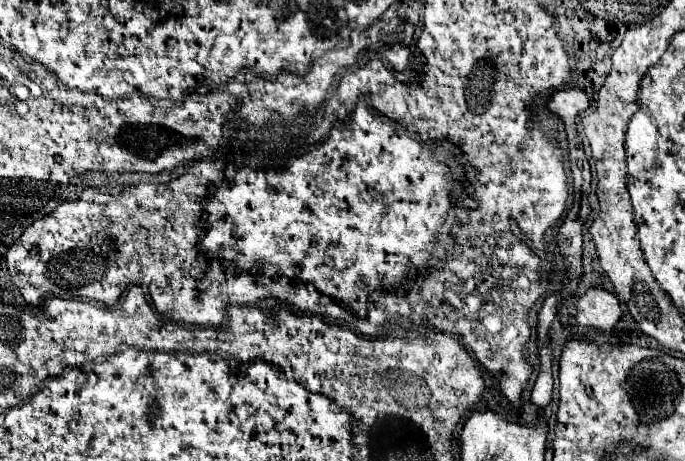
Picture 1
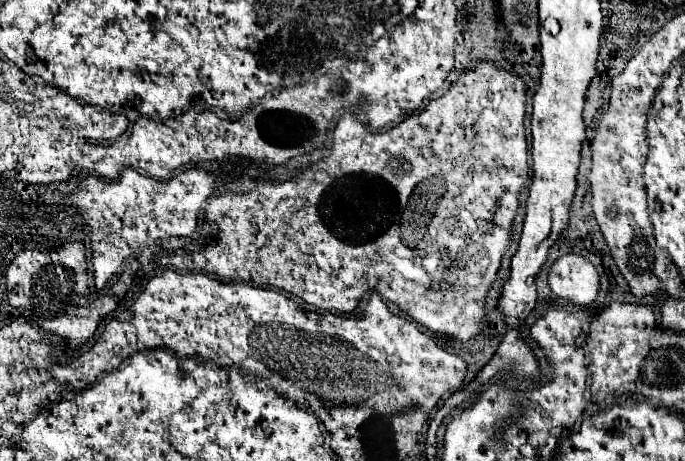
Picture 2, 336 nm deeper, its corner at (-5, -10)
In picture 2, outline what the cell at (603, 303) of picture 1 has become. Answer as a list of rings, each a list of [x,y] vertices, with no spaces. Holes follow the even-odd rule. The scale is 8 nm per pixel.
[[[578,254],[560,256],[550,268],[548,284],[554,294],[578,306],[594,302],[600,286],[594,264]]]

